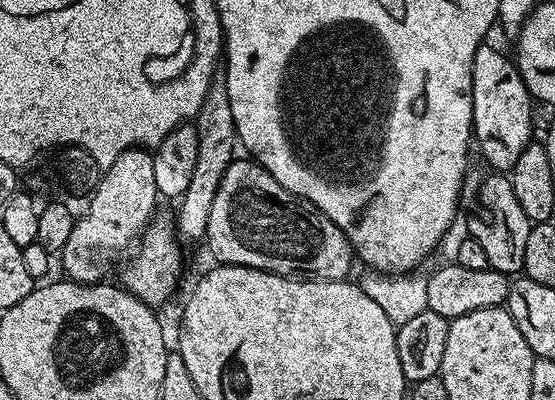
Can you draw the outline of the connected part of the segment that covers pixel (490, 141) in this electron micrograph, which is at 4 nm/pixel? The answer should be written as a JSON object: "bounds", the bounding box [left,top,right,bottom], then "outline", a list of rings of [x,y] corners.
{"bounds":[471,41,533,173],"outline":[[[485,41],[473,57],[471,88],[473,89],[473,143],[483,154],[485,162],[495,173],[507,173],[517,165],[517,157],[533,141],[531,135],[531,106],[533,100],[518,66],[510,54],[502,55]]]}

